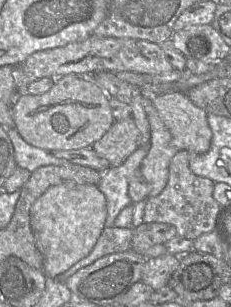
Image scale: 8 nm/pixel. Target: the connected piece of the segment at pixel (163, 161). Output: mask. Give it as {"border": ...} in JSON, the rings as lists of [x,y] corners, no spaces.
{"border":[[[144,95],[143,106],[150,126],[150,149],[139,173],[149,185],[148,197],[155,197],[165,188],[170,162],[179,150],[172,145],[172,135],[147,95]]]}

